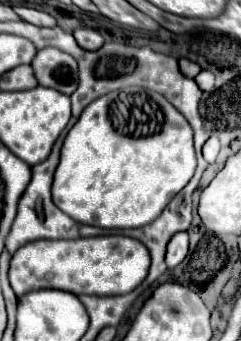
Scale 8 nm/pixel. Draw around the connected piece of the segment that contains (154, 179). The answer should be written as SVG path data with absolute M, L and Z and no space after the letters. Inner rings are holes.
M127 87L95 99L93 105L85 107L79 121L67 133L61 149L61 163L55 171L53 201L77 223L103 229L135 229L153 223L161 215L163 207L189 183L195 167L197 157L189 121L185 121L163 95L141 87ZM119 93L123 93L123 103L129 105L129 111L123 113L121 119L121 133L113 127L113 103Z

